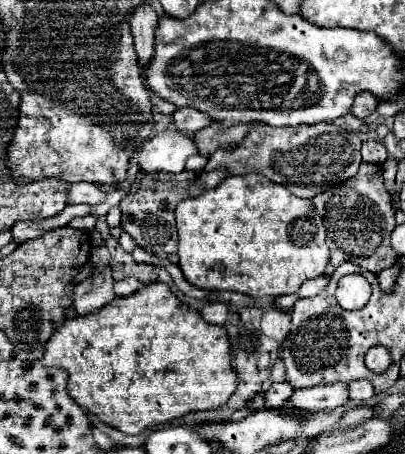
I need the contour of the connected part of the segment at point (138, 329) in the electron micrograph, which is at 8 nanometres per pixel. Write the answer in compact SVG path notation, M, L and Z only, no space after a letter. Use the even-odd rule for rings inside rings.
M149 283L129 297L115 297L95 313L65 319L45 343L43 355L45 367L57 367L69 373L67 391L79 407L127 435L137 435L191 411L221 407L237 387L225 327L203 321L201 313L185 307L165 283Z

